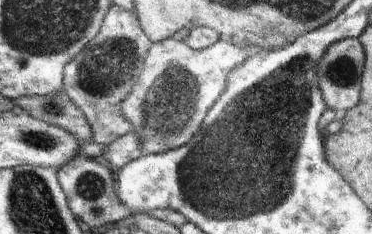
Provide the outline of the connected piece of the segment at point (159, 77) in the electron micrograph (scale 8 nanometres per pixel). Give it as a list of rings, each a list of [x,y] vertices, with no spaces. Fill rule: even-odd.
[[[167,38],[154,42],[136,83],[120,103],[120,113],[132,123],[130,133],[140,141],[144,156],[160,155],[190,143],[210,107],[226,91],[228,73],[244,63],[254,50],[257,48],[236,47],[226,39],[201,51],[191,49],[184,40]]]

